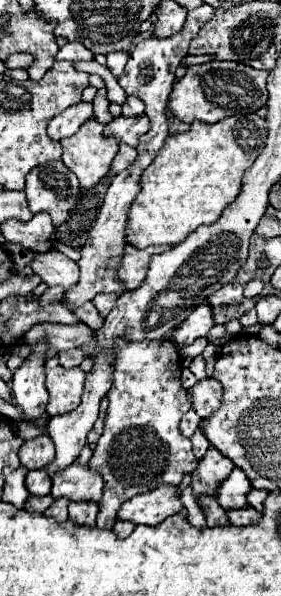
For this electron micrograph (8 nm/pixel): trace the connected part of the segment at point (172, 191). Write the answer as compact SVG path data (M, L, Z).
M249 113L233 115L215 125L193 121L187 133L169 135L155 161L141 175L141 193L137 193L129 207L129 221L125 231L127 243L137 249L145 249L149 245L177 245L199 225L215 223L221 217L223 209L237 199L243 173L257 159L259 147L263 147L265 143L265 133L265 119L261 119L257 113Z

